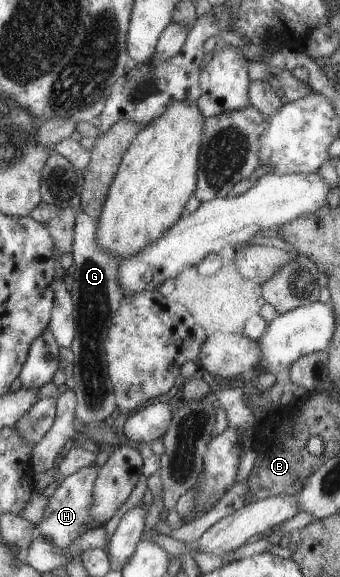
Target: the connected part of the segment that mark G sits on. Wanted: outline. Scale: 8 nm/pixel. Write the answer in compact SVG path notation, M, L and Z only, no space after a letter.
M74 209L75 226L72 240L73 278L69 290L73 304L74 337L70 344L74 356L72 376L75 386L75 423L80 426L95 426L107 423L118 412L116 409L113 384L107 372L104 357L104 341L107 329L111 326L113 315L119 308L119 301L125 290L117 284L118 260L109 251L97 246L95 242L96 221L93 221L81 209Z

